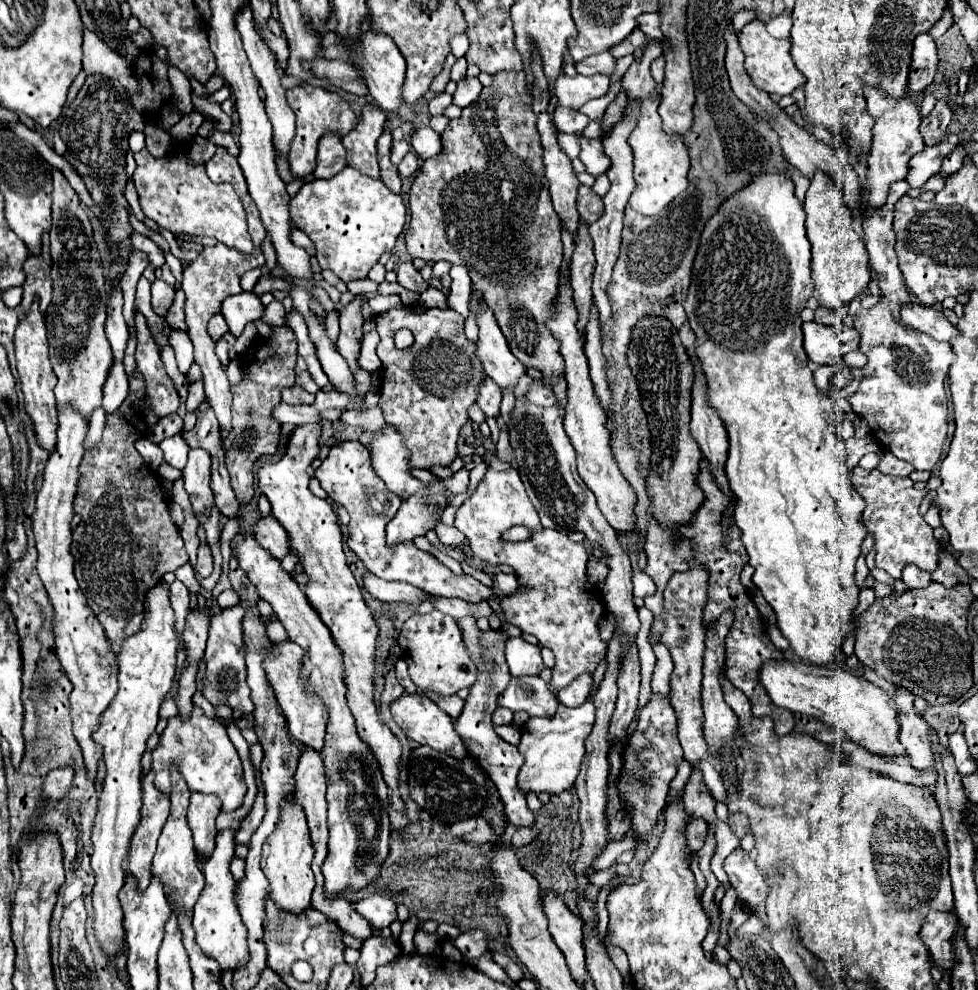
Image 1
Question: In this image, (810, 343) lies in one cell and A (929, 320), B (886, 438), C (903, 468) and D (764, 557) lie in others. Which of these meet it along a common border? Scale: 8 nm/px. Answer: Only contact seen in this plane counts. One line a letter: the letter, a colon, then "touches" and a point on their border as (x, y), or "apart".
A: apart
B: touches (859, 336)
C: apart
D: touches (803, 346)

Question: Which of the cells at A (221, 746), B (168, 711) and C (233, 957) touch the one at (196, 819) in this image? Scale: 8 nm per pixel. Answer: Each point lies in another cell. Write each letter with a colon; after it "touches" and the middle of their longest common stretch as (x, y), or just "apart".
A: touches (211, 794)
B: apart
C: touches (214, 848)

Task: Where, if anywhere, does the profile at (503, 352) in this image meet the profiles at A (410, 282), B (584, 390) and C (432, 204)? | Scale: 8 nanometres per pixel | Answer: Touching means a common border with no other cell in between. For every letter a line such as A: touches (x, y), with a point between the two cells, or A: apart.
A: apart
B: apart
C: touches (504, 334)

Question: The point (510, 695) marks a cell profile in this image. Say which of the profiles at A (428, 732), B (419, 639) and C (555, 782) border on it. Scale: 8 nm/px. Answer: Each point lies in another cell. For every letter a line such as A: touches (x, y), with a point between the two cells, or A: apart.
A: apart
B: apart
C: touches (546, 716)

